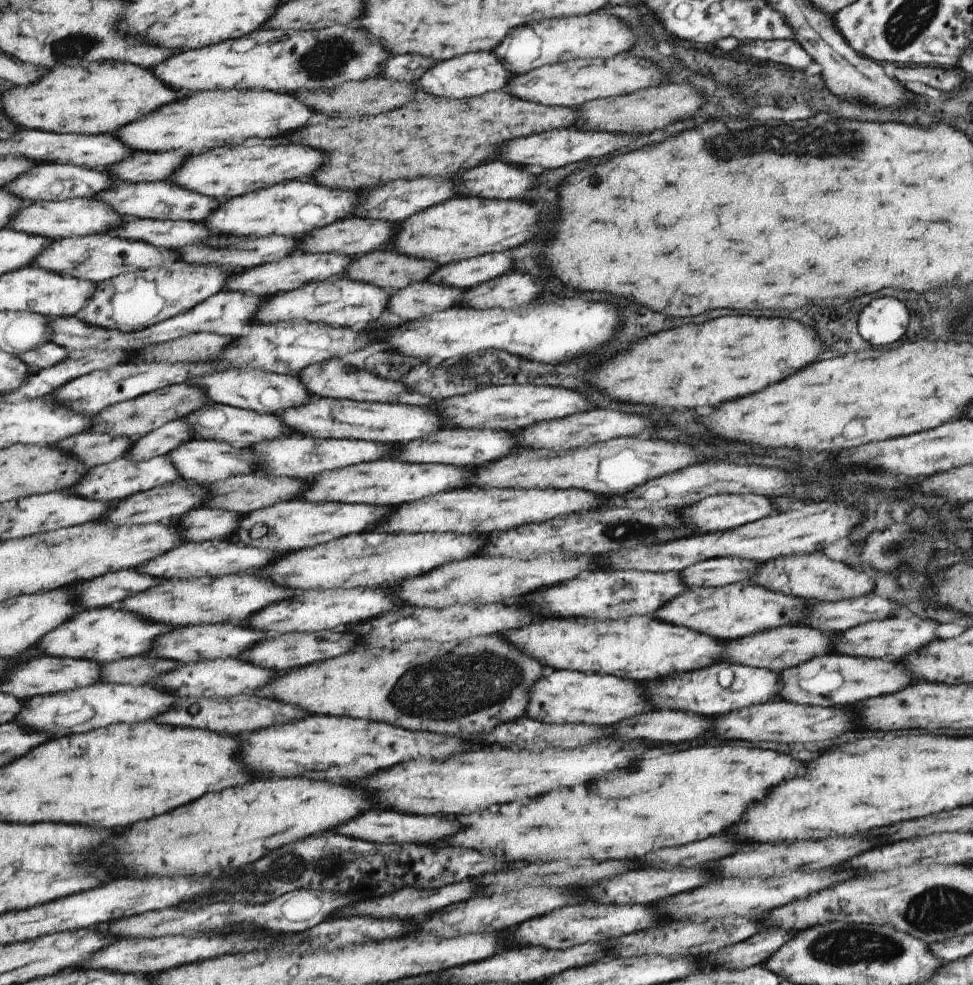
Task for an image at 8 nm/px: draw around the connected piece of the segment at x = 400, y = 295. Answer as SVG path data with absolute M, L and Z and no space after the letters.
M425 280L407 284L399 290L390 290L385 310L398 316L400 320L415 320L425 314L458 306L461 298L463 290L429 284Z

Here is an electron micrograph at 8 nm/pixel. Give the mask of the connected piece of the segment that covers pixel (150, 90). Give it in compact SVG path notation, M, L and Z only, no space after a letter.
M93 62L87 68L77 70L63 66L51 68L49 74L33 86L11 88L1 104L5 116L25 129L100 135L103 130L113 134L119 126L125 126L183 94L161 84L149 69L125 62Z

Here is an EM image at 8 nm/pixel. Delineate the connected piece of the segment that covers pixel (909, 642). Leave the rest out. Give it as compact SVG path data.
M917 616L909 618L887 617L883 620L859 624L845 632L833 633L833 640L829 644L830 650L835 654L849 655L868 659L891 659L901 660L901 656L907 656L911 652L917 652L937 639L935 636L935 622L927 618L921 619Z

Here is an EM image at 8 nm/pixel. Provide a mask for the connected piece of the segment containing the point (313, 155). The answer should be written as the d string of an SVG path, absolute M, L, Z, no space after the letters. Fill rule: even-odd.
M294 144L233 145L212 148L201 154L187 155L183 164L167 176L179 188L224 200L291 180L307 180L325 164L325 154Z

